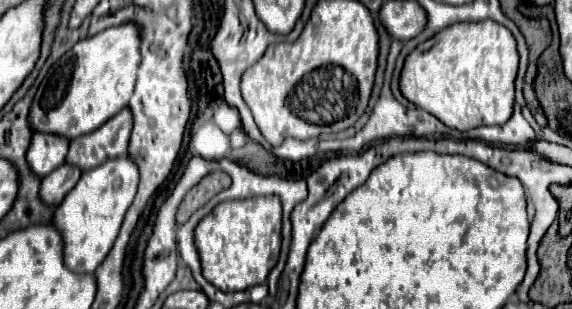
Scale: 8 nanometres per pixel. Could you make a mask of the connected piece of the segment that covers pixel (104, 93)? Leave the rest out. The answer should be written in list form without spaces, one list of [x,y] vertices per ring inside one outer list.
[[[118,25],[78,41],[66,51],[42,79],[34,95],[28,125],[34,133],[52,133],[66,137],[68,141],[92,133],[120,109],[128,105],[136,83],[136,69],[140,63],[140,39],[136,25]]]

